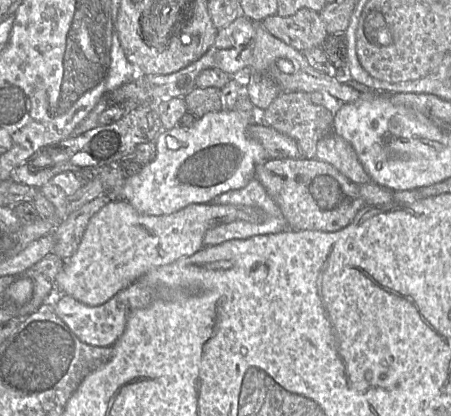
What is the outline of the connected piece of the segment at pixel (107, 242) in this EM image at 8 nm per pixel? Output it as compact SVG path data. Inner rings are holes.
M125 200L108 201L91 217L77 251L64 262L64 267L55 277L56 291L88 306L102 305L149 270L192 256L201 250L204 235L209 229L236 220L260 222L264 218L266 213L259 207L238 207L209 202L190 204L172 214L153 216L139 213Z

